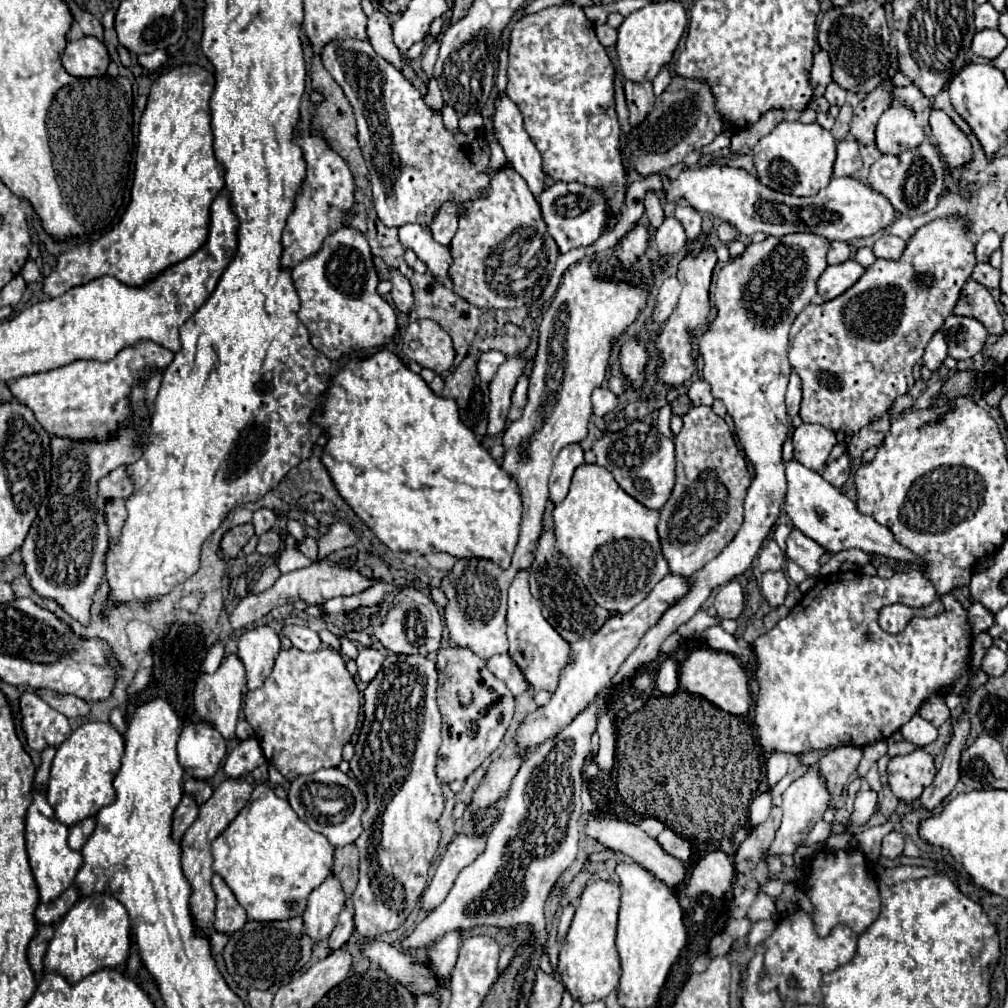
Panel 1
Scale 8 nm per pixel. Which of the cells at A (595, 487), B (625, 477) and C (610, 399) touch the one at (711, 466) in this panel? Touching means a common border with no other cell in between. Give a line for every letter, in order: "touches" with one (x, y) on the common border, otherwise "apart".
A: touches (661, 543)
B: touches (675, 474)
C: apart

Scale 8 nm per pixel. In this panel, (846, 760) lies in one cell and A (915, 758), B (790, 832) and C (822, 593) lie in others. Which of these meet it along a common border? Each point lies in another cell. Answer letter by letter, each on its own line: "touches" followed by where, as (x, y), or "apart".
A: apart
B: touches (826, 783)
C: touches (849, 744)

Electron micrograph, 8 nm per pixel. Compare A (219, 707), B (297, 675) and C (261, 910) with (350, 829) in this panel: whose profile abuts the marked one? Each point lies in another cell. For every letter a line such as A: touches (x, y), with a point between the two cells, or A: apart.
A: apart
B: touches (312, 772)
C: touches (307, 824)

